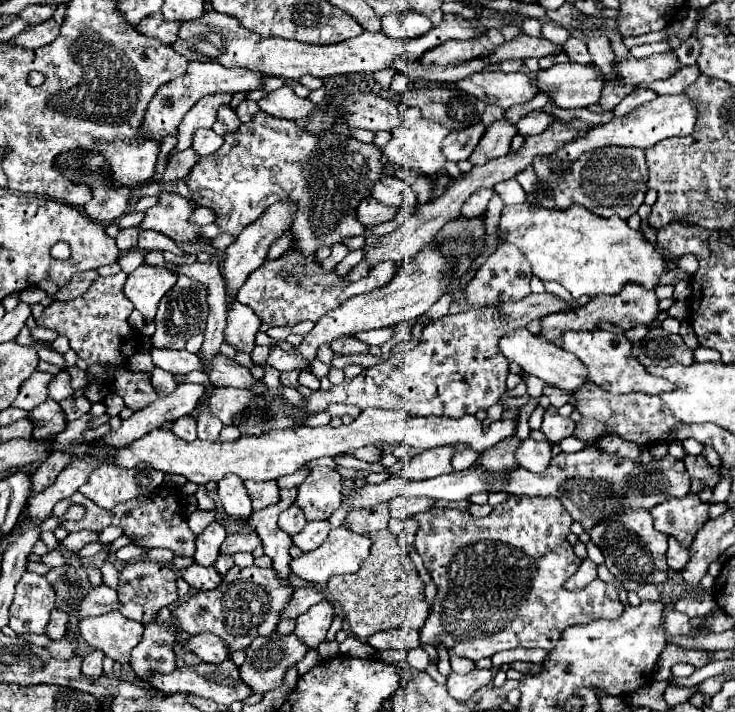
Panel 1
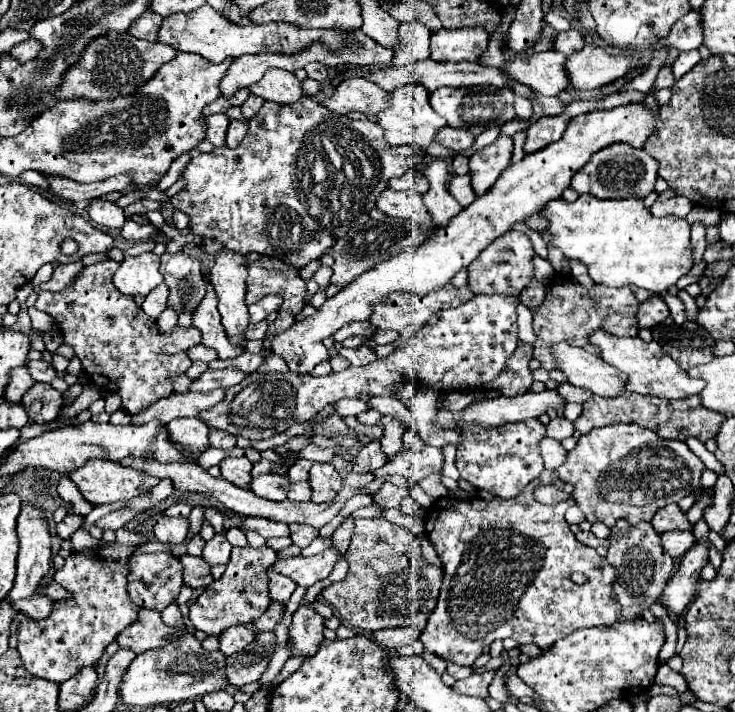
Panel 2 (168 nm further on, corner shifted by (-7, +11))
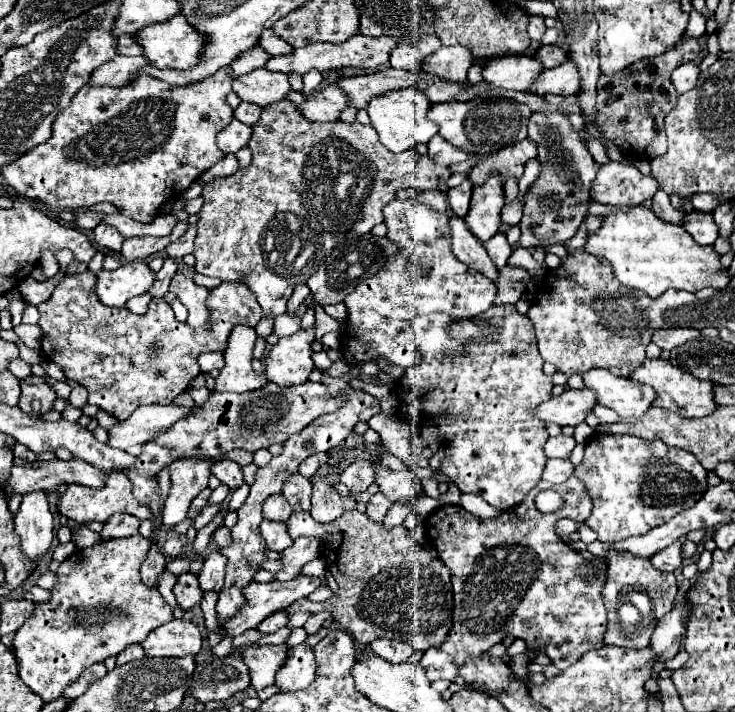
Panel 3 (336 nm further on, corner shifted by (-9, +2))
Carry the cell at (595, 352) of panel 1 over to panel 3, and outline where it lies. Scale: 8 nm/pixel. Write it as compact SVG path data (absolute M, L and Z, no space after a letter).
M646 359L644 365L640 369L636 369L636 373L630 375L630 379L644 383L644 385L652 385L658 393L658 399L654 401L654 405L660 405L672 413L678 413L680 417L708 417L714 413L714 409L718 409L718 405L714 403L714 383L712 381L700 381L696 377L692 377L690 373L684 373L682 369L670 365L664 359Z

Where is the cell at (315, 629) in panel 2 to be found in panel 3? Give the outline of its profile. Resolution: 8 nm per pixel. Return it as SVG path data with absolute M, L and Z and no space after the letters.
M300 643L290 649L288 665L276 673L276 687L280 693L290 693L290 691L300 691L308 687L314 681L314 649L308 647L306 643Z

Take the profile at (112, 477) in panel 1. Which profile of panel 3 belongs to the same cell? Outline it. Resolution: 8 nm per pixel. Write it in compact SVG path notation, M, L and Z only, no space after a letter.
M110 473L108 485L100 491L80 489L80 485L68 485L62 497L58 499L58 513L76 523L84 523L84 525L90 521L106 523L114 513L130 513L138 519L148 517L148 509L144 509L144 505L138 505L138 501L132 497L132 487L128 485L128 477L124 477L124 473Z

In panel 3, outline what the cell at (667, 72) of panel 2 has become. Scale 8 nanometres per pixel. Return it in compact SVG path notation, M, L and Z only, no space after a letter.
M684 63L684 65L680 65L680 67L674 69L672 83L674 83L674 87L676 87L678 93L686 93L686 91L690 91L696 85L698 77L700 77L698 65L696 63Z

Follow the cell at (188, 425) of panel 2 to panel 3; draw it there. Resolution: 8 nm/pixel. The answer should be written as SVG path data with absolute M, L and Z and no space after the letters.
M176 461L170 465L170 493L164 505L164 527L174 527L188 517L192 499L208 487L212 461Z

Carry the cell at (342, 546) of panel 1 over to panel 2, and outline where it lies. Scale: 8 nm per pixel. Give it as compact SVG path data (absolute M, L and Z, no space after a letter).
M332 546L316 556L306 558L306 556L298 554L298 556L274 562L270 568L276 572L286 572L286 576L290 576L296 584L310 588L312 584L328 578L328 574L334 570L334 566L340 558L344 558L344 554L340 554L340 550L336 550Z

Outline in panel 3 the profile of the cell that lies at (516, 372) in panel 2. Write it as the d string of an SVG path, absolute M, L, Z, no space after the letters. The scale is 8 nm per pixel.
M494 305L474 319L476 323L490 325L490 333L474 341L460 341L448 333L450 325L460 321L458 317L430 313L412 319L422 361L405 369L397 385L399 416L409 422L418 422L424 417L424 421L428 419L428 425L438 427L438 441L444 445L440 473L448 475L448 479L454 481L462 493L480 495L492 507L506 511L520 505L528 491L534 489L542 479L542 471L548 461L544 455L544 443L550 435L546 431L546 423L534 417L532 409L550 399L554 383L552 377L544 375L542 371L544 361L536 349L532 321L528 321L526 315L520 315L514 305Z

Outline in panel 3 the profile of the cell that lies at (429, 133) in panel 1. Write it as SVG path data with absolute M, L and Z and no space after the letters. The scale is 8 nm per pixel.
M404 87L396 91L386 91L378 97L372 97L366 111L370 117L370 125L378 133L378 141L388 147L392 153L400 153L404 149L414 147L416 143L428 143L436 133L436 125L428 119L430 101L416 87Z

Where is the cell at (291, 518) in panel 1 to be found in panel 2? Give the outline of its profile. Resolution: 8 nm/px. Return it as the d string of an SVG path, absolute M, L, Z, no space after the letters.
M308 482L290 484L288 500L298 500L298 502L306 502L306 500L310 500L310 484L308 484Z

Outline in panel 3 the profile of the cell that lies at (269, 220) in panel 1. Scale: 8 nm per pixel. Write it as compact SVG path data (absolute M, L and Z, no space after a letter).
M236 327L230 333L224 351L224 369L216 377L216 391L246 393L262 389L266 385L264 373L256 373L252 369L254 341L256 341L256 331L252 327Z

